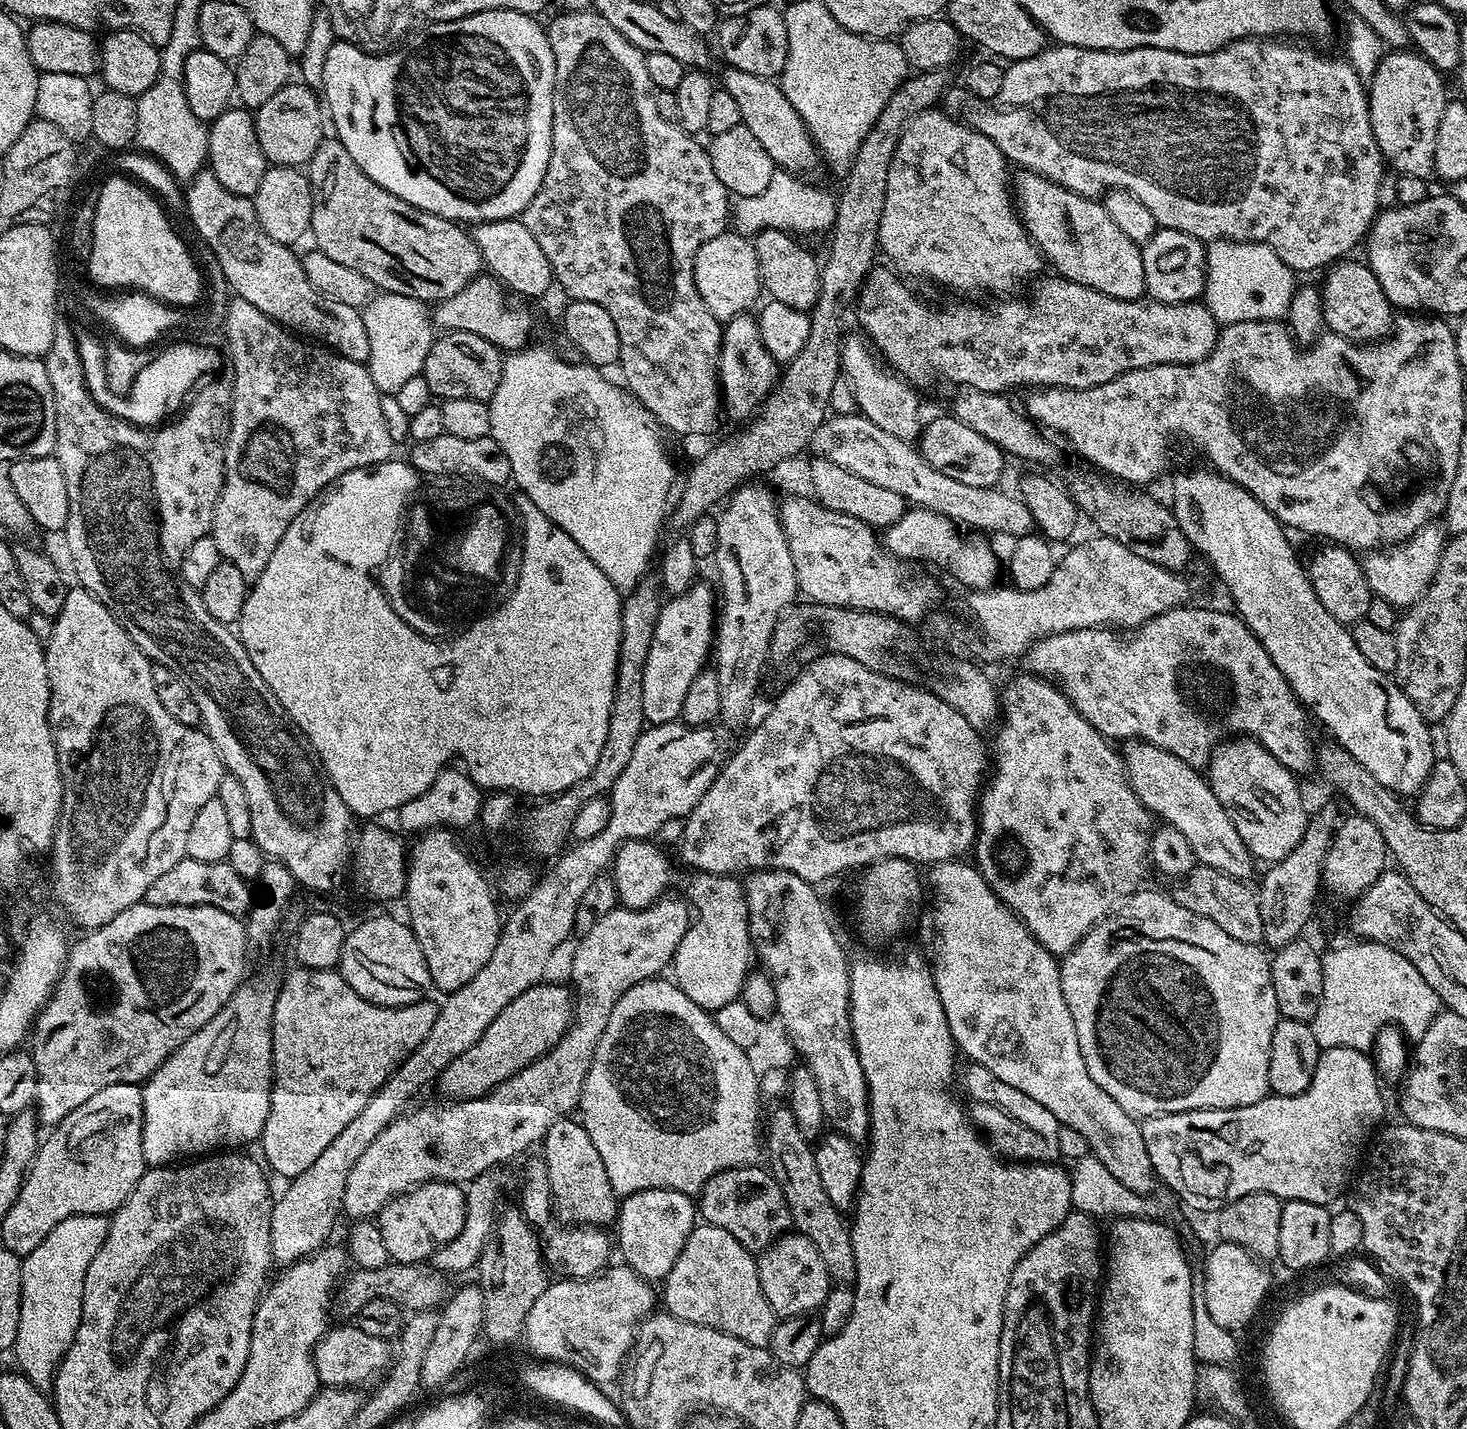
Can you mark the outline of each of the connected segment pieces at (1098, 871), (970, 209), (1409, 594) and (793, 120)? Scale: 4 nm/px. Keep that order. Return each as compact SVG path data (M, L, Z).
M1023 674L1016 676L1005 688L1002 688L1002 719L995 729L996 741L991 741L990 752L994 757L994 767L990 777L996 784L1008 784L1006 790L1000 786L992 786L983 791L983 799L996 801L998 809L984 807L978 814L978 835L974 845L975 867L980 869L989 888L996 893L1001 904L1007 906L1019 920L1030 930L1030 934L1037 940L1047 952L1060 958L1072 951L1072 947L1082 939L1091 928L1095 928L1102 920L1107 920L1113 914L1112 911L1129 898L1132 898L1145 882L1144 871L1150 868L1150 853L1152 851L1152 833L1154 831L1154 817L1148 807L1136 796L1132 788L1132 781L1128 778L1128 770L1124 763L1124 757L1119 751L1115 752L1113 745L1107 736L1098 731L1068 700L1068 697L1060 691L1059 687L1051 679L1035 674Z
M927 110L914 117L906 126L904 133L901 134L898 146L894 150L894 158L890 162L890 174L886 178L886 206L878 230L879 251L883 255L885 252L892 259L891 267L905 277L913 276L916 280L929 280L930 283L941 284L942 287L949 288L952 292L989 292L992 298L1011 297L1013 294L1019 293L1016 291L1024 283L1027 285L1033 278L1039 277L1042 257L1039 248L1024 229L1024 224L1020 221L1020 213L1016 211L1014 192L1010 187L1010 172L1008 176L1008 164L1009 161L1000 153L998 144L995 144L990 138L986 138L986 134L969 128L959 119L949 116L947 112Z
M1436 527L1421 528L1412 539L1397 544L1395 548L1377 550L1363 557L1364 577L1368 580L1373 597L1390 602L1398 610L1407 610L1423 598L1436 579L1446 547L1445 529Z
M731 66L725 67L725 69L722 87L734 97L734 102L738 102L741 125L748 128L750 134L754 134L754 138L758 138L762 150L766 150L766 154L770 154L772 163L777 169L793 174L804 174L800 172L812 172L819 164L822 164L820 149L816 147L816 141L812 139L808 127L802 122L798 110L794 110L794 106L790 106L786 94L775 79L758 74L746 74L746 70L738 70Z

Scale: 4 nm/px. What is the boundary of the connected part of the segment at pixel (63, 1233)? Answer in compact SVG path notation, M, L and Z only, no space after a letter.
M107 1215L102 1216L71 1216L42 1240L35 1250L23 1257L20 1273L22 1274L22 1298L20 1299L20 1318L18 1334L14 1345L19 1371L34 1387L41 1390L51 1389L56 1371L60 1366L60 1360L68 1353L72 1341L76 1339L76 1331L80 1326L80 1318L84 1314L84 1279L86 1272L90 1270L90 1262L94 1262L94 1256L98 1254L100 1247L104 1245L104 1239L108 1237L110 1220Z

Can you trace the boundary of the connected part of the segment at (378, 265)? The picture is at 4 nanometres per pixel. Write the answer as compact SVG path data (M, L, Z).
M326 138L320 143L306 165L306 175L312 183L310 236L316 239L315 247L326 254L326 258L334 258L334 262L342 262L342 266L350 266L350 270L358 270L358 274L370 278L377 289L425 302L439 302L454 298L481 275L482 259L478 246L457 221L410 206L402 202L402 198L390 194L390 190L382 190L378 182L366 178L358 162L350 158L350 150L346 150L339 139Z

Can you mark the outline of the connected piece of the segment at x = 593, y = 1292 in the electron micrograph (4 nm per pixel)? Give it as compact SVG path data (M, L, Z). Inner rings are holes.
M609 1267L588 1279L560 1278L549 1283L542 1298L530 1306L522 1333L523 1343L528 1343L529 1350L541 1356L541 1361L567 1361L568 1348L573 1348L596 1363L598 1375L618 1375L620 1363L624 1359L625 1363L633 1351L640 1325L653 1315L658 1304L657 1289L655 1292L649 1281L643 1280L633 1268L619 1267Z

